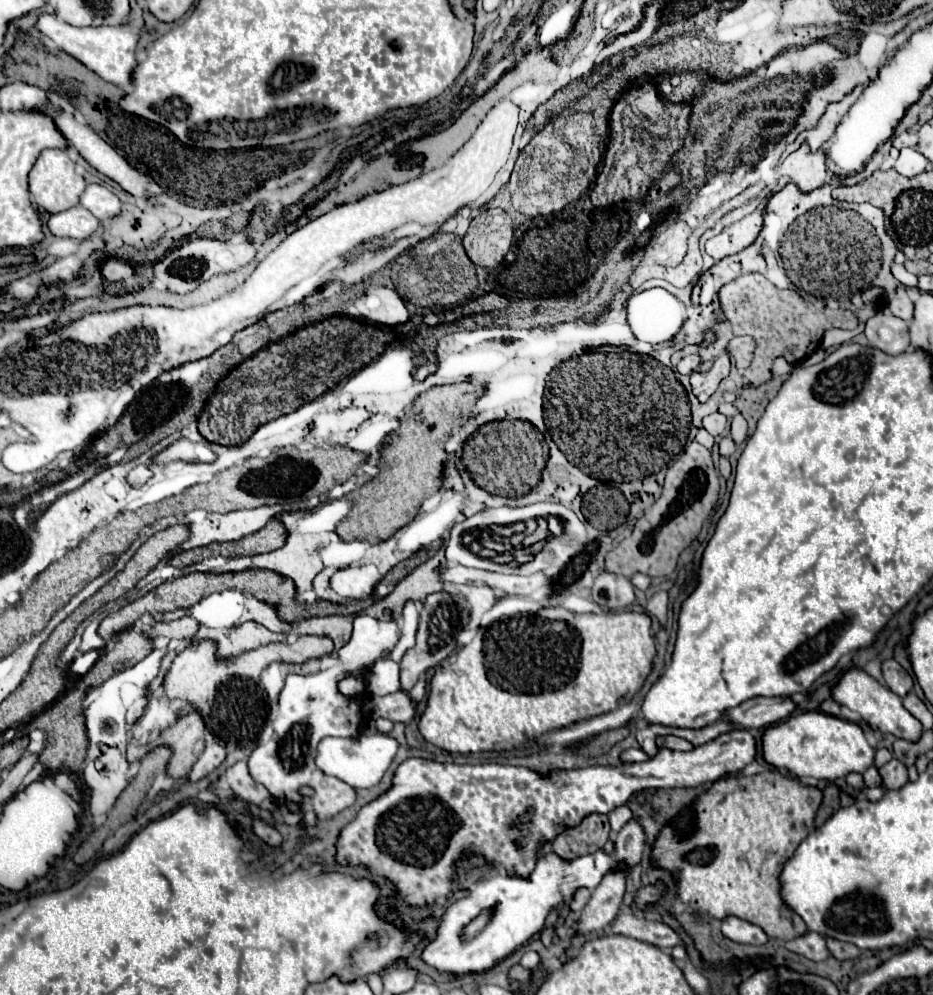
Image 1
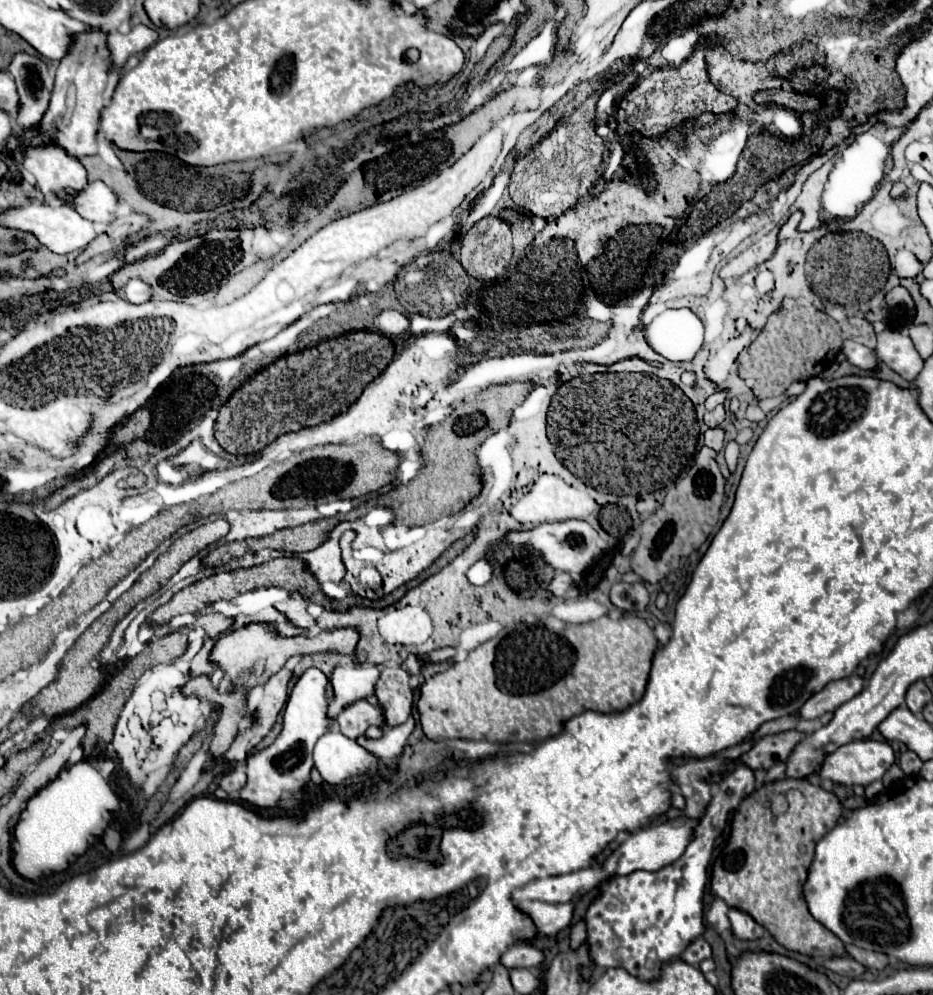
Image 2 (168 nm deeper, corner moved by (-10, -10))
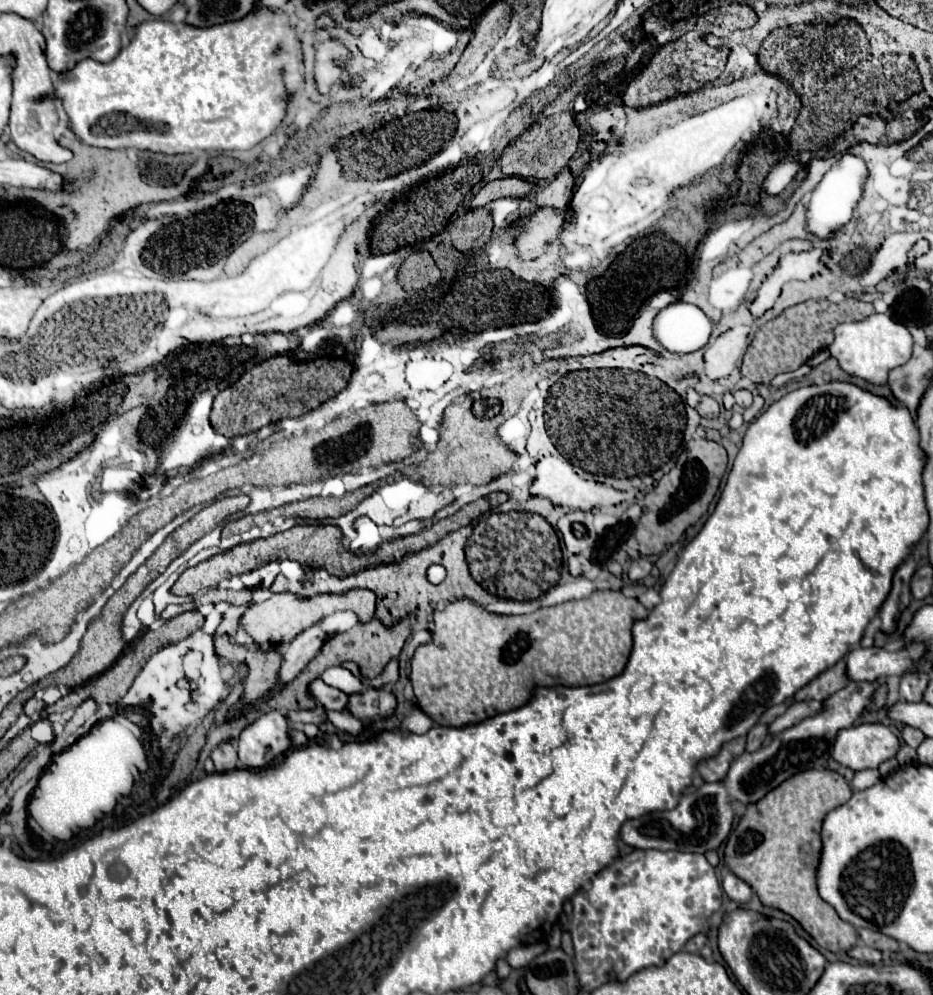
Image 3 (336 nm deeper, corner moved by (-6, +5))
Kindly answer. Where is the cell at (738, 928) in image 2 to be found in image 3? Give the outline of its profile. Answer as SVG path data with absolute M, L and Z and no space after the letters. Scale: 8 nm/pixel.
M728 873L728 875L724 877L722 889L724 889L724 893L726 893L732 901L736 901L736 903L748 903L748 901L752 899L752 889L750 889L742 879L738 879L738 877L732 875L732 873Z

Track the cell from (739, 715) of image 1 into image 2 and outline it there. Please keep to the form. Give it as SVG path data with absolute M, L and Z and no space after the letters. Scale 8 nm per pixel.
M856 674L842 678L842 680L834 680L834 682L826 684L826 688L822 688L818 694L814 694L800 708L800 714L806 720L814 720L814 718L820 718L826 712L834 712L840 704L854 698L862 690L862 686L864 686L864 680Z

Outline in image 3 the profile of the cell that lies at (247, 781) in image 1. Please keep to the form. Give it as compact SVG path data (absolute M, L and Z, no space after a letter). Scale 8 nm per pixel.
M220 743L220 745L212 751L212 761L214 761L218 773L234 771L234 769L236 769L236 763L238 763L236 747L234 747L232 743Z

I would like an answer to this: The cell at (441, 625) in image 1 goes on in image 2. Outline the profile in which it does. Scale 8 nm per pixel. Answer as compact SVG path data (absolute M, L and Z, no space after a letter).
M398 664L380 666L380 678L374 684L374 694L378 698L378 706L384 710L386 728L400 726L410 716L414 692L410 690L408 680L410 680L408 672L402 670Z

